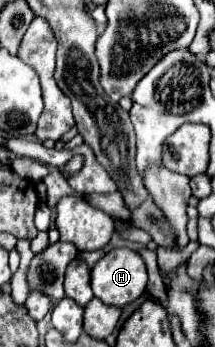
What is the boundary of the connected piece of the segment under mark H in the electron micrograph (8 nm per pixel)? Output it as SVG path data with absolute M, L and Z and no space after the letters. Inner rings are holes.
M111 249L91 269L91 287L105 305L125 307L143 295L147 287L147 269L137 251Z

